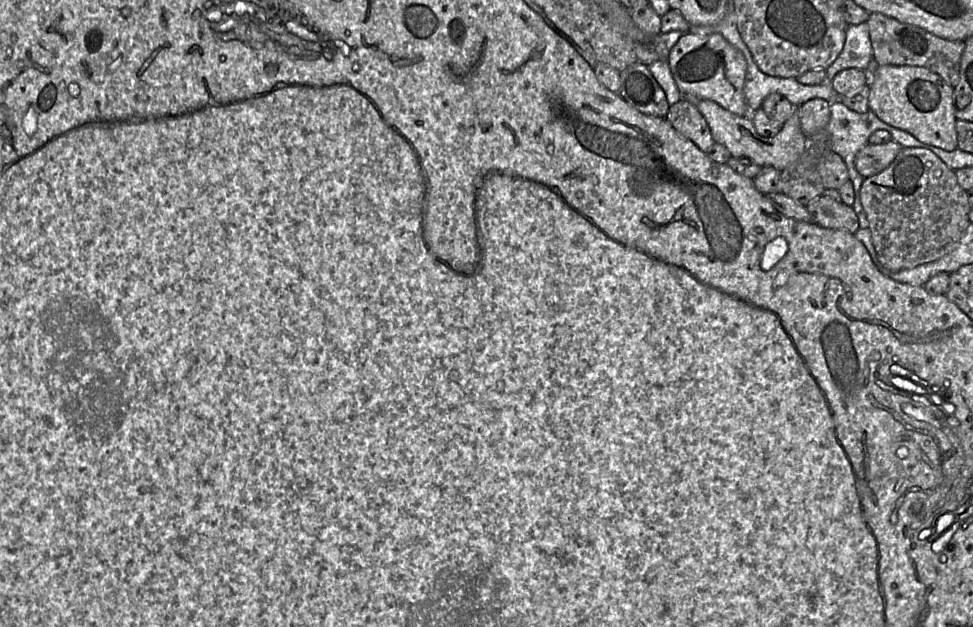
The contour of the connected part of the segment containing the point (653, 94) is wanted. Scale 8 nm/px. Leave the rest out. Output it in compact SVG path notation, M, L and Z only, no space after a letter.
M636 62L620 72L618 94L643 114L665 117L669 111L666 94L647 65Z

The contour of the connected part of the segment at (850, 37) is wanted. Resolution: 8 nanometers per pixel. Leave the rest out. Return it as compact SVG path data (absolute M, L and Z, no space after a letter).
M867 22L848 25L843 49L837 59L826 68L826 83L830 83L834 76L845 69L857 68L866 70L873 59L873 47L870 40Z

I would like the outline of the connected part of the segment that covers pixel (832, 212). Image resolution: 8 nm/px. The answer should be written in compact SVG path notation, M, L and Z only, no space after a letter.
M819 196L805 206L812 221L824 228L845 230L855 234L859 229L857 214L851 206L827 196Z

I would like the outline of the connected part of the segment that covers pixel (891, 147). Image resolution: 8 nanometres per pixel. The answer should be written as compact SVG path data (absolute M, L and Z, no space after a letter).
M895 141L868 144L857 153L855 167L865 178L877 175L892 163L901 148L902 146Z

